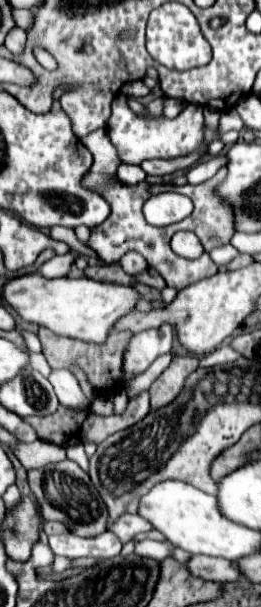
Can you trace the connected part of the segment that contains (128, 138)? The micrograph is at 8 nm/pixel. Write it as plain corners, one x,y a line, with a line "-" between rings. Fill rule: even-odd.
121,94
111,104
111,118
107,122
107,134
113,142
113,146
119,152
121,162
127,164
141,164
147,158
179,158
189,156
203,148
203,108
187,104
185,110
169,120
169,118
141,118
137,116
129,104
127,96

